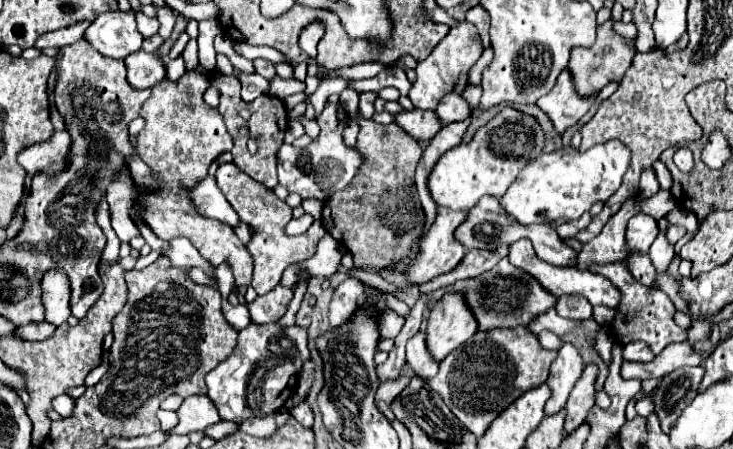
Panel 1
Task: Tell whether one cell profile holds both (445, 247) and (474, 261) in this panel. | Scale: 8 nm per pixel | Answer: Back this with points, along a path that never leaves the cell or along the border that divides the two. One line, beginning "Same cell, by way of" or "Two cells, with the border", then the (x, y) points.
Two cells, with the border (418, 286), (454, 270), (467, 255), (468, 250)

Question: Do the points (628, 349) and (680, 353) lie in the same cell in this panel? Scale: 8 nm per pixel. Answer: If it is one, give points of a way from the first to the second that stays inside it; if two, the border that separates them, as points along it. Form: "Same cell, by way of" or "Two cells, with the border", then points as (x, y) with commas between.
Two cells, with the border (624, 361), (647, 363), (651, 362), (651, 360), (654, 360), (656, 355)

